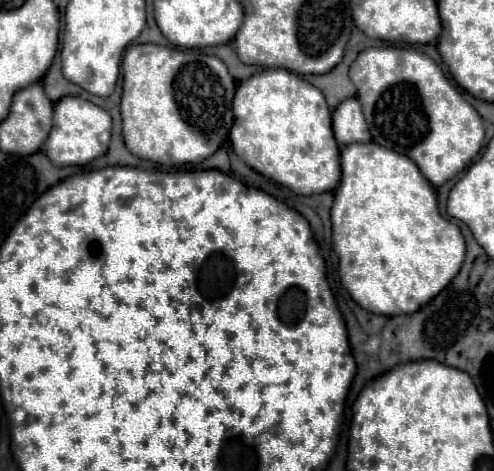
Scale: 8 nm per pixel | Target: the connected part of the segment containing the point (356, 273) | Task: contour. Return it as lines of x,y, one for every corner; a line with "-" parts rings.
351,143
341,149
341,185
331,209
333,249
339,255
339,277
349,295
375,315
411,315
439,295
457,275
465,259
461,229
441,217
437,195
419,167
407,157
377,143

